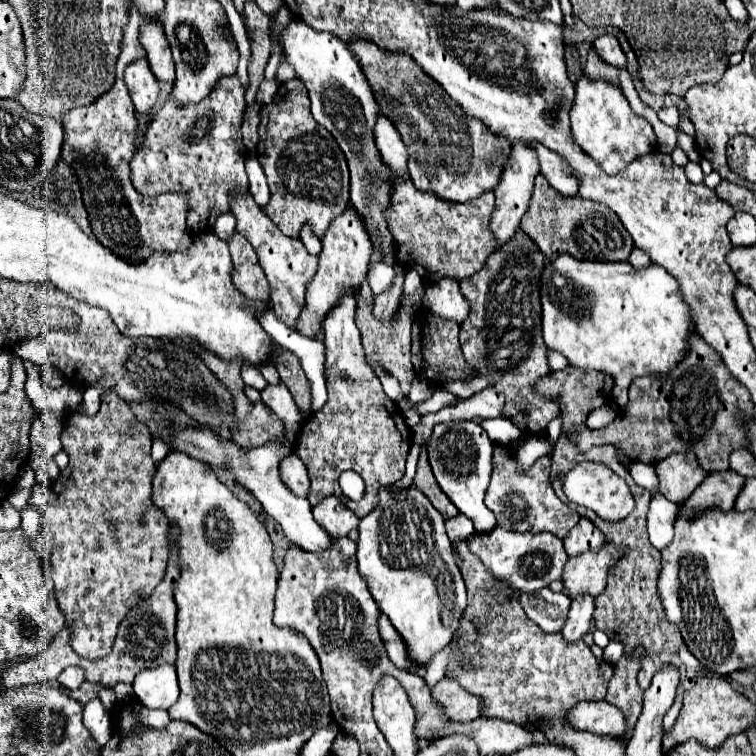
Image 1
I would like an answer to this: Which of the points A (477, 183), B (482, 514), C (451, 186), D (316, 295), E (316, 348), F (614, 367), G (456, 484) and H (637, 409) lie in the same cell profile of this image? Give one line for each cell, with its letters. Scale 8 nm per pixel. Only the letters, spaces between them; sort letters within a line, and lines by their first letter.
A C
B G
D
E
F
H

